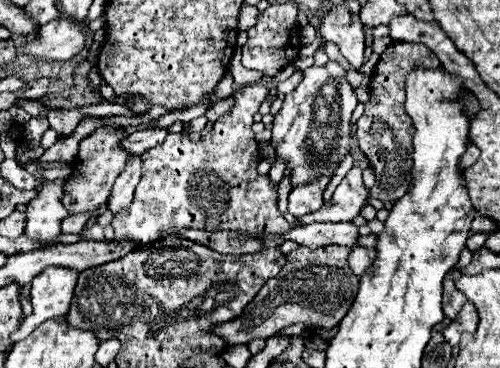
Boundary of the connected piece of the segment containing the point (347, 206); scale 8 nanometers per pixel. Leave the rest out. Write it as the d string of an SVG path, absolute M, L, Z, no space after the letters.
M352 167L342 183L336 187L332 201L322 205L316 213L308 213L300 219L300 223L314 221L352 221L360 215L362 207L370 199L370 189L362 183L362 169Z

